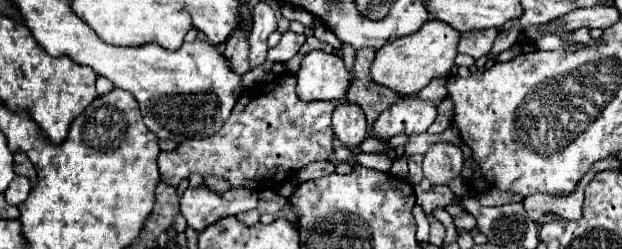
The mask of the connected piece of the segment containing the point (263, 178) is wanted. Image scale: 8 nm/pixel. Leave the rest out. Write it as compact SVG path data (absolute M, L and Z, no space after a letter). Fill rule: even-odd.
M283 73L273 81L245 89L231 117L215 137L191 139L181 143L177 151L161 151L161 179L167 185L179 185L179 181L191 173L201 173L203 177L225 177L233 187L257 189L259 185L275 185L313 161L329 159L333 153L331 115L335 103L303 103L295 93L295 85L295 75Z

